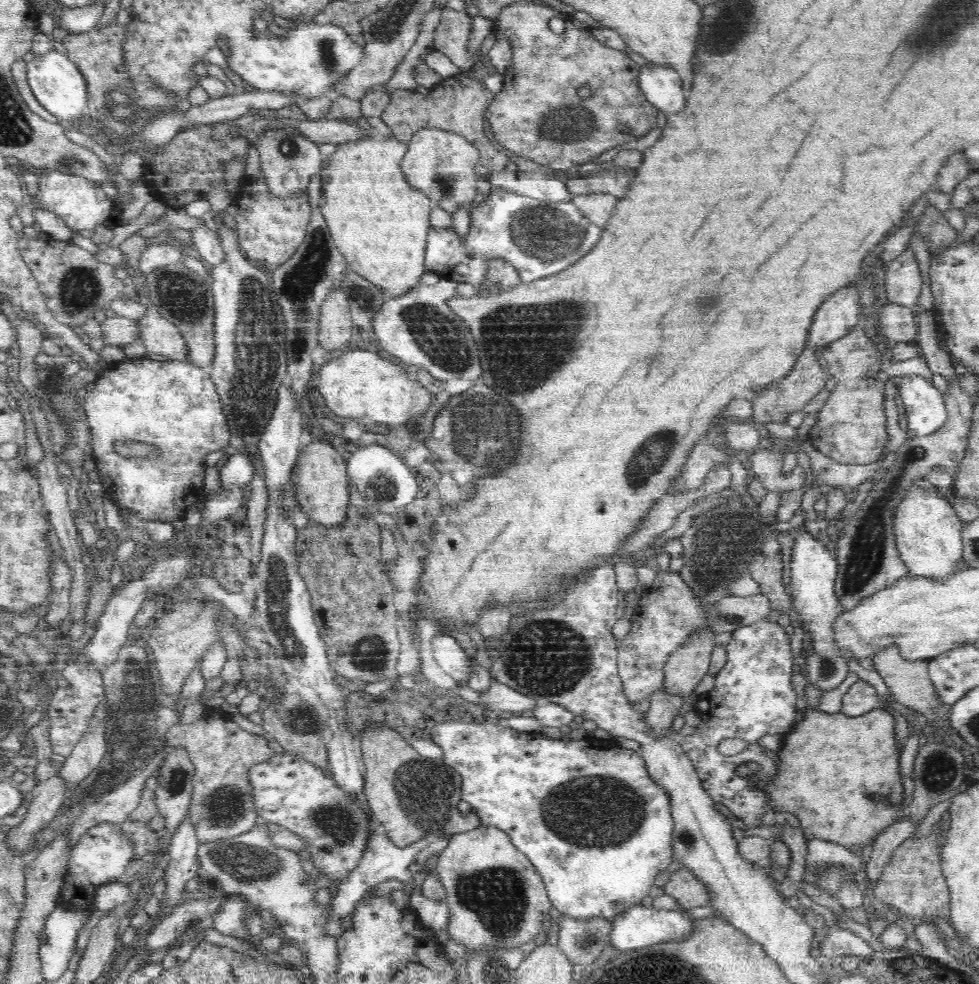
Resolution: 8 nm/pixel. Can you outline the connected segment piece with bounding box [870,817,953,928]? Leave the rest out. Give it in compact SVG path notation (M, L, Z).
M947 819L940 820L933 832L924 839L908 838L894 853L893 860L884 868L884 874L876 886L871 886L870 897L898 908L905 917L915 921L932 922L933 917L946 920L953 928L950 916L950 892L941 869L941 847Z

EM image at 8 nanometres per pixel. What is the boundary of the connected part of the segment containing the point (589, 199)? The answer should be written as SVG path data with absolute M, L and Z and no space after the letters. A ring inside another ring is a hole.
M608 193L582 194L573 196L571 199L579 211L601 229L612 218L612 212L614 212L618 200Z

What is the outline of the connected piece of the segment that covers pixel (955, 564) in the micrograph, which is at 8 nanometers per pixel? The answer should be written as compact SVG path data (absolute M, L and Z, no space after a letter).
M915 484L908 486L893 508L892 524L899 557L905 562L911 575L945 580L950 573L963 567L962 520L950 501L941 497L940 493L932 493Z

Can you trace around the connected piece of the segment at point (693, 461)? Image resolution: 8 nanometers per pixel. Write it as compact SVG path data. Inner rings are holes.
M704 444L694 447L688 458L686 464L684 464L684 480L680 480L680 484L676 484L676 488L672 488L672 492L690 492L690 490L698 490L702 484L702 480L706 477L716 466L726 466L727 458L726 454L732 454L728 449L728 452L722 452L724 449L714 448L714 444Z

